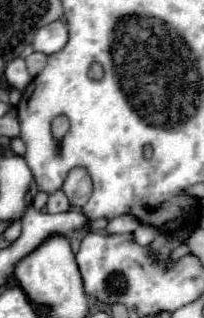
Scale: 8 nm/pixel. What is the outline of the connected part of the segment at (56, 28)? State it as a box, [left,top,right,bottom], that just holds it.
[32,21,68,55]

